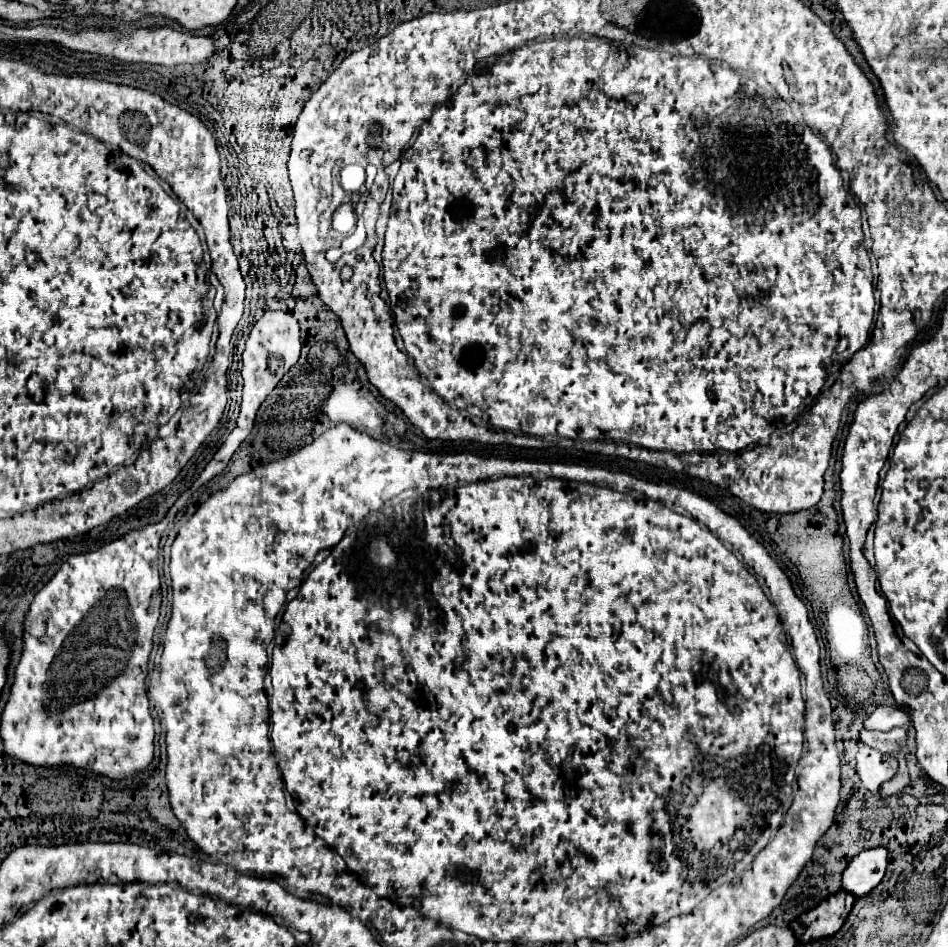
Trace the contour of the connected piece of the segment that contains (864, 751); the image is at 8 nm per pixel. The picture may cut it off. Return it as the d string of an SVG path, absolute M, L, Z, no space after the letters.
M858 740L858 752L856 752L856 766L858 766L858 776L864 784L866 790L878 792L880 784L886 782L894 770L882 760L882 754L870 746L866 746L862 740Z

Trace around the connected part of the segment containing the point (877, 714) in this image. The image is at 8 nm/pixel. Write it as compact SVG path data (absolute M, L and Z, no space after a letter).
M876 706L864 720L864 730L890 730L894 726L908 726L908 714L896 706Z

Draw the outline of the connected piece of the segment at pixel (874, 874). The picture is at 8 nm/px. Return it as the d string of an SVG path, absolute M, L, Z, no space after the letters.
M870 848L856 854L842 872L842 890L854 896L866 896L884 876L888 866L886 848Z

